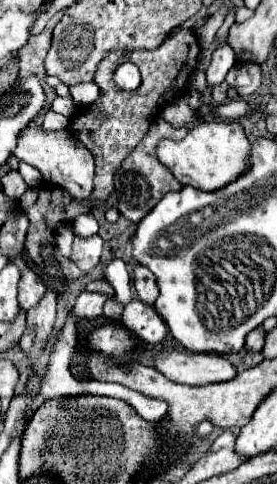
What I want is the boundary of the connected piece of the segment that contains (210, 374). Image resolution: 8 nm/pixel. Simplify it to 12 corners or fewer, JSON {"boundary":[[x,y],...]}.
{"boundary":[[163,349],[155,367],[183,385],[235,379],[219,355]]}

